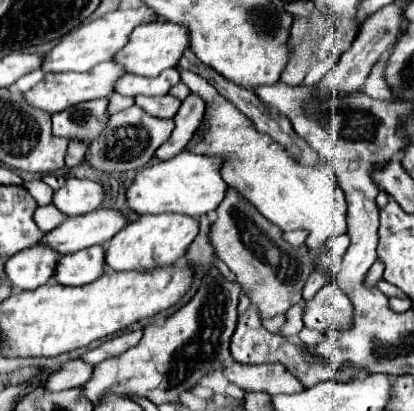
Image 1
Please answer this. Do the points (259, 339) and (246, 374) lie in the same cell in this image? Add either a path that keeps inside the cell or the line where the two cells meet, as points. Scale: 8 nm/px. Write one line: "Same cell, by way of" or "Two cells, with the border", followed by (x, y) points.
Two cells, with the border (231, 361), (237, 362), (237, 364), (248, 365), (282, 364), (296, 379), (299, 379), (305, 385), (305, 388)

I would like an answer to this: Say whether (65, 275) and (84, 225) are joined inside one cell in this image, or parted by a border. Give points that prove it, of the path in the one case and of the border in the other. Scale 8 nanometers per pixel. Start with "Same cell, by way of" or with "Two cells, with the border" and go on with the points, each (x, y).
Two cells, with the border (61, 256), (70, 253), (76, 253), (76, 251), (81, 251), (82, 249), (87, 249), (88, 247), (93, 247), (96, 245), (105, 246)

